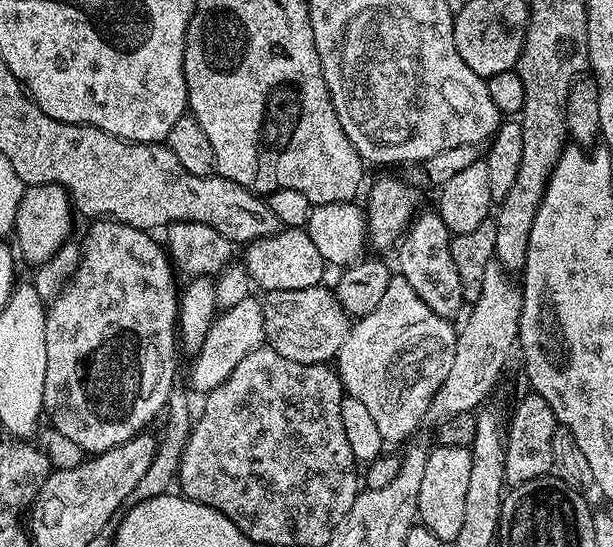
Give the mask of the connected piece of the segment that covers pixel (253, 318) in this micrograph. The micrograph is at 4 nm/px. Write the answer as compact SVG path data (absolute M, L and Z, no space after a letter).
M250 294L247 298L243 298L243 302L235 302L235 306L224 309L210 326L208 336L200 341L201 349L198 350L197 357L189 368L188 387L193 392L195 390L201 392L200 394L208 394L229 377L231 370L235 370L235 366L239 366L239 362L243 362L243 358L247 358L251 350L260 348L265 343L261 300L256 295Z

